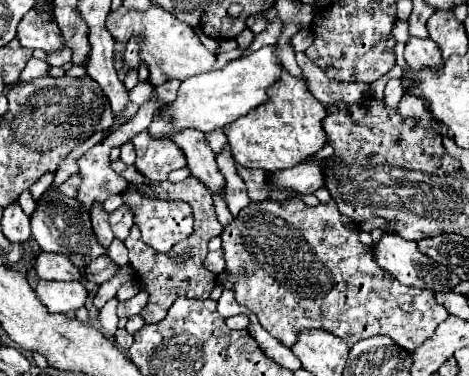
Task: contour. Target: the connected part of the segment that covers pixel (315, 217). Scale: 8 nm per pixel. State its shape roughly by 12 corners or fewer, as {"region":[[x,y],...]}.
{"region":[[332,199],[252,203],[220,235],[236,301],[412,353],[448,311],[378,267]]}

